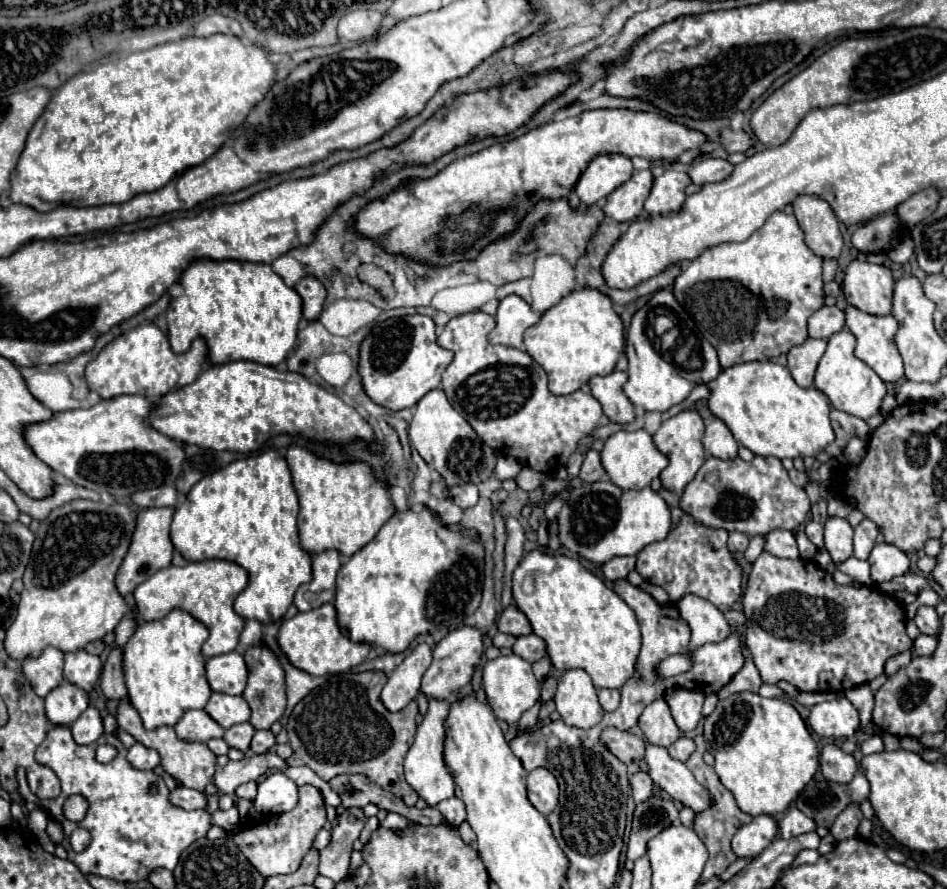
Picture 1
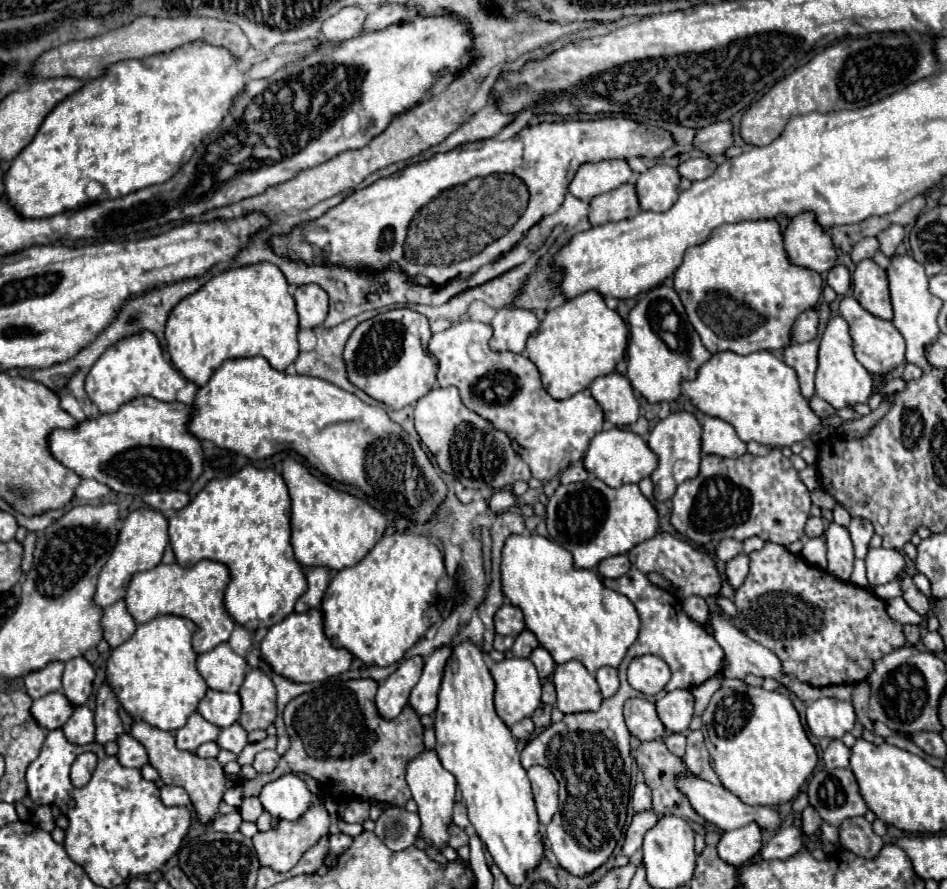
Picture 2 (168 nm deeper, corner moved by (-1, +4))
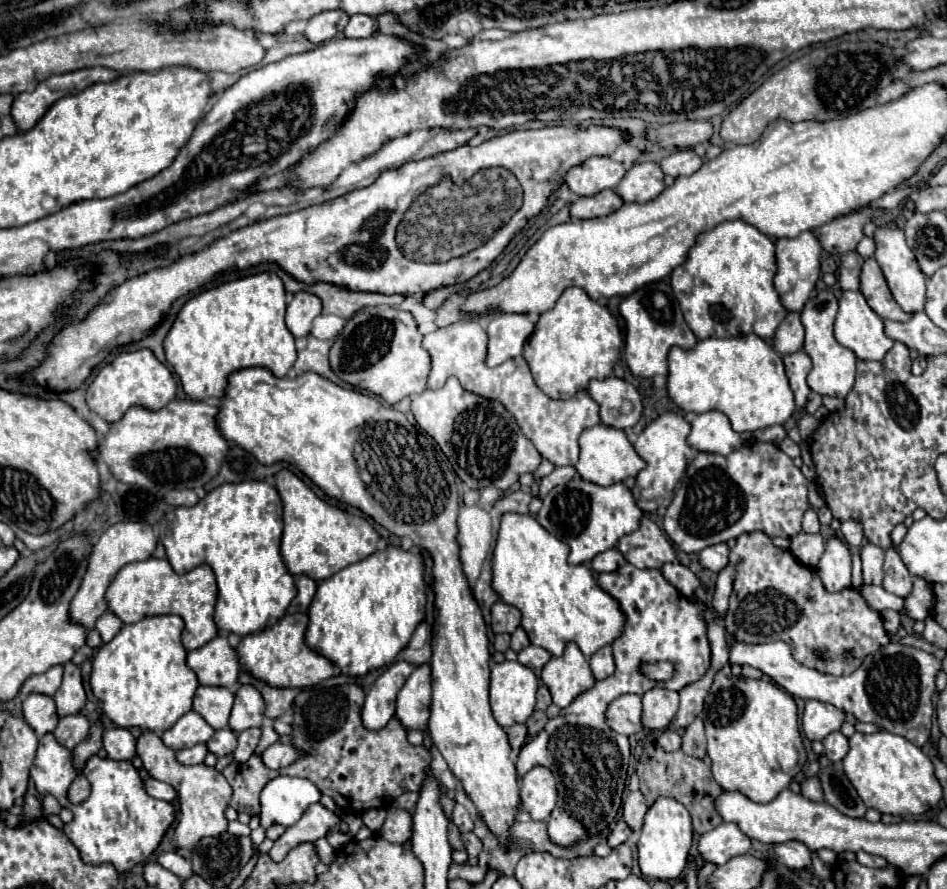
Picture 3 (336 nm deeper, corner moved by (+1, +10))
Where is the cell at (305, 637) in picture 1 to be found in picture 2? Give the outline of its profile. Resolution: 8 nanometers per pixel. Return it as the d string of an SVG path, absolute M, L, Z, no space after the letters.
M312 609L306 613L292 613L284 621L268 629L266 637L260 641L260 657L272 667L274 673L286 677L294 683L314 683L348 671L352 655L346 649L336 649L330 645L322 627L322 611Z

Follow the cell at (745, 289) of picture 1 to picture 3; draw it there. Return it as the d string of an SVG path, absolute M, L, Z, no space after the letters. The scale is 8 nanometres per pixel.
M722 221L714 229L698 235L688 259L672 271L672 291L686 323L698 339L708 337L740 337L756 334L770 339L788 315L774 287L776 257L774 243L754 225L738 221Z

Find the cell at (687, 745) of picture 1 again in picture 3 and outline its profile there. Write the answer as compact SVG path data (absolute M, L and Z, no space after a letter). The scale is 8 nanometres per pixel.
M666 729L666 731L664 731L656 741L658 741L658 745L662 745L666 751L676 751L676 749L680 749L682 737L680 737L676 731Z

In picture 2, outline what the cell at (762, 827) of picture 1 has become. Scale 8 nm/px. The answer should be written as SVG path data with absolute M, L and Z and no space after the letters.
M756 823L744 825L740 829L732 829L722 833L716 851L724 863L740 867L748 859L752 859L762 847L762 831Z

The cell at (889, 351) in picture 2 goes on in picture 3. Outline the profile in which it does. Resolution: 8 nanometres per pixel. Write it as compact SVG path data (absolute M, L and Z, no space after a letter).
M844 291L840 297L840 309L834 323L834 337L840 345L848 347L856 353L858 359L874 359L880 361L894 345L894 341L884 333L884 321L868 307L864 295L860 291Z

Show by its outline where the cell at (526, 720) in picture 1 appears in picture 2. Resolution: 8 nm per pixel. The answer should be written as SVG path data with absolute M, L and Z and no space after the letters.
M522 719L520 723L512 725L510 731L512 731L512 735L514 735L518 741L528 741L528 739L532 737L532 733L536 731L536 727L534 727L534 723L532 723L530 719Z

